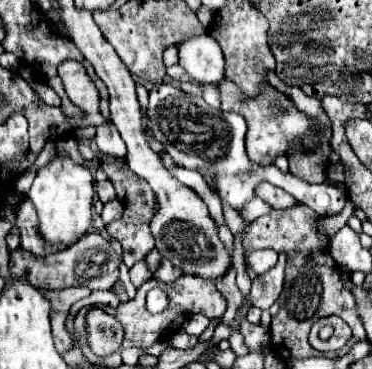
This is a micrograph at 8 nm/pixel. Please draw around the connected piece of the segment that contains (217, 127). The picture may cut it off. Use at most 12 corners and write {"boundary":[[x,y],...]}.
{"boundary":[[173,84],[149,90],[153,138],[241,216],[231,264],[249,300],[245,204],[269,180],[321,216],[345,194],[247,158],[247,122]]}

